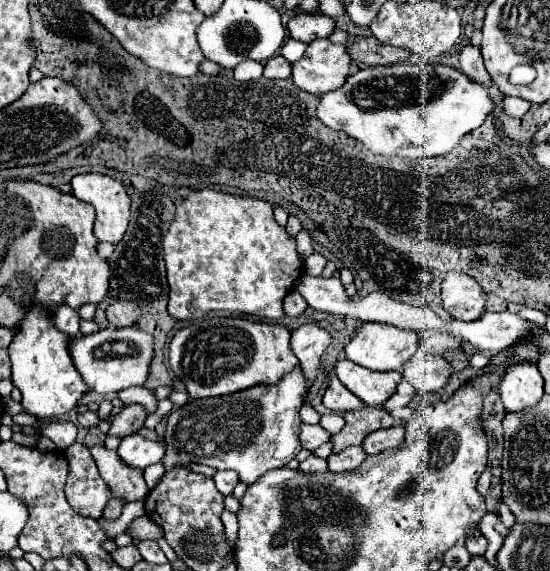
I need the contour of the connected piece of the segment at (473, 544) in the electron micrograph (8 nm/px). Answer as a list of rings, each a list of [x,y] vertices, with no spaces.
[[[483,535],[471,537],[471,539],[465,541],[465,547],[467,547],[467,551],[469,551],[471,555],[483,555],[485,549],[487,549],[487,539],[485,539]]]

